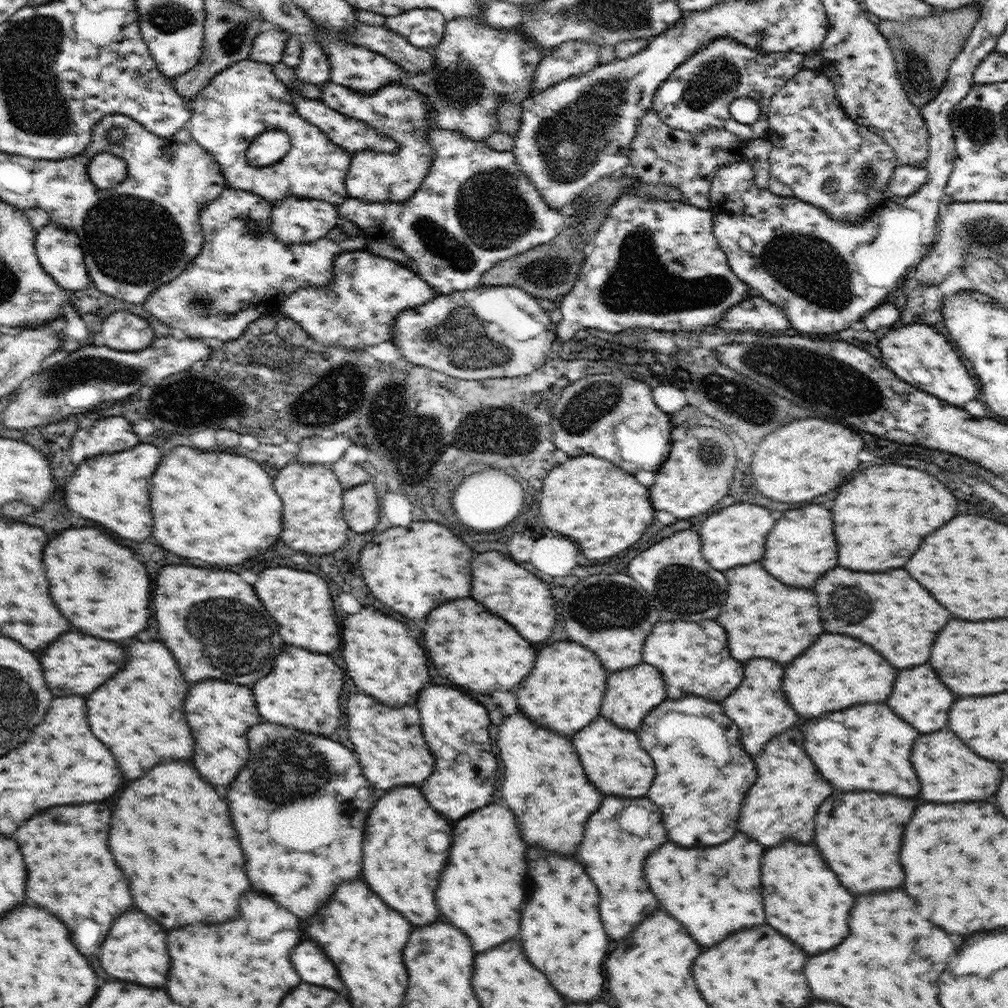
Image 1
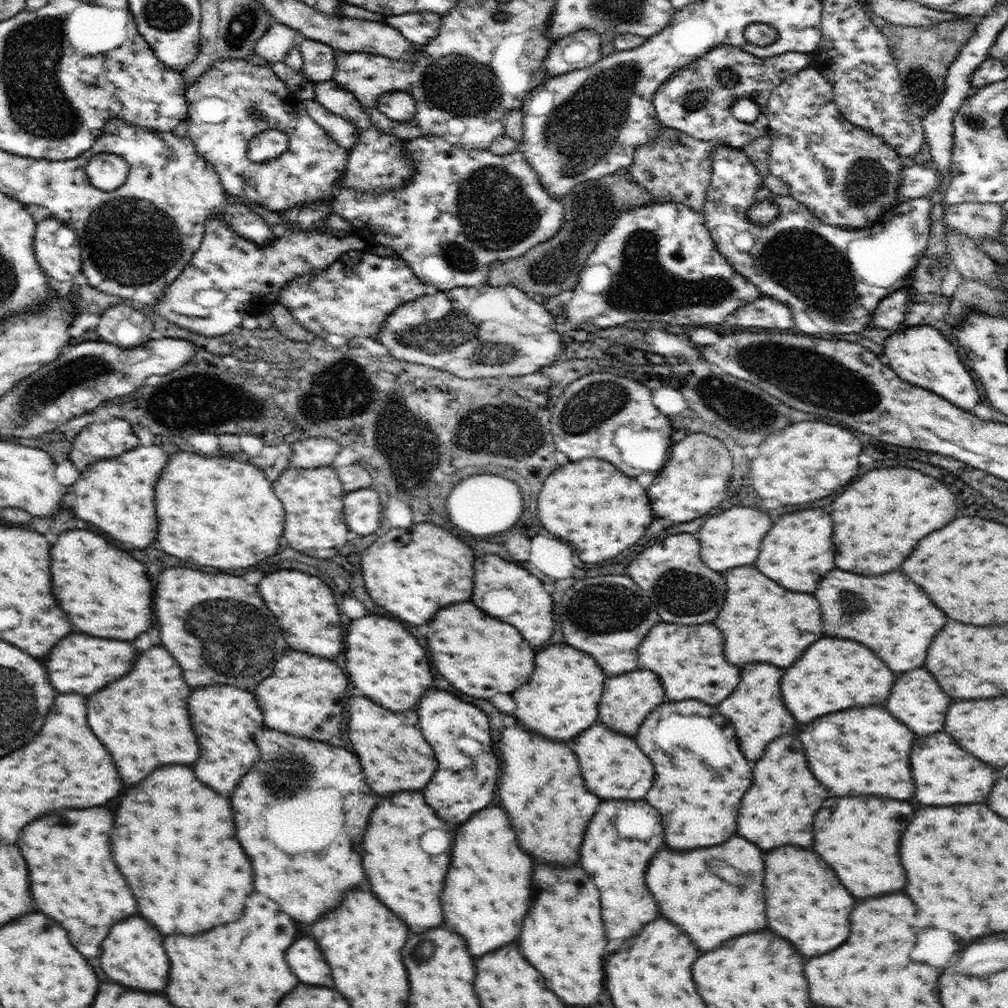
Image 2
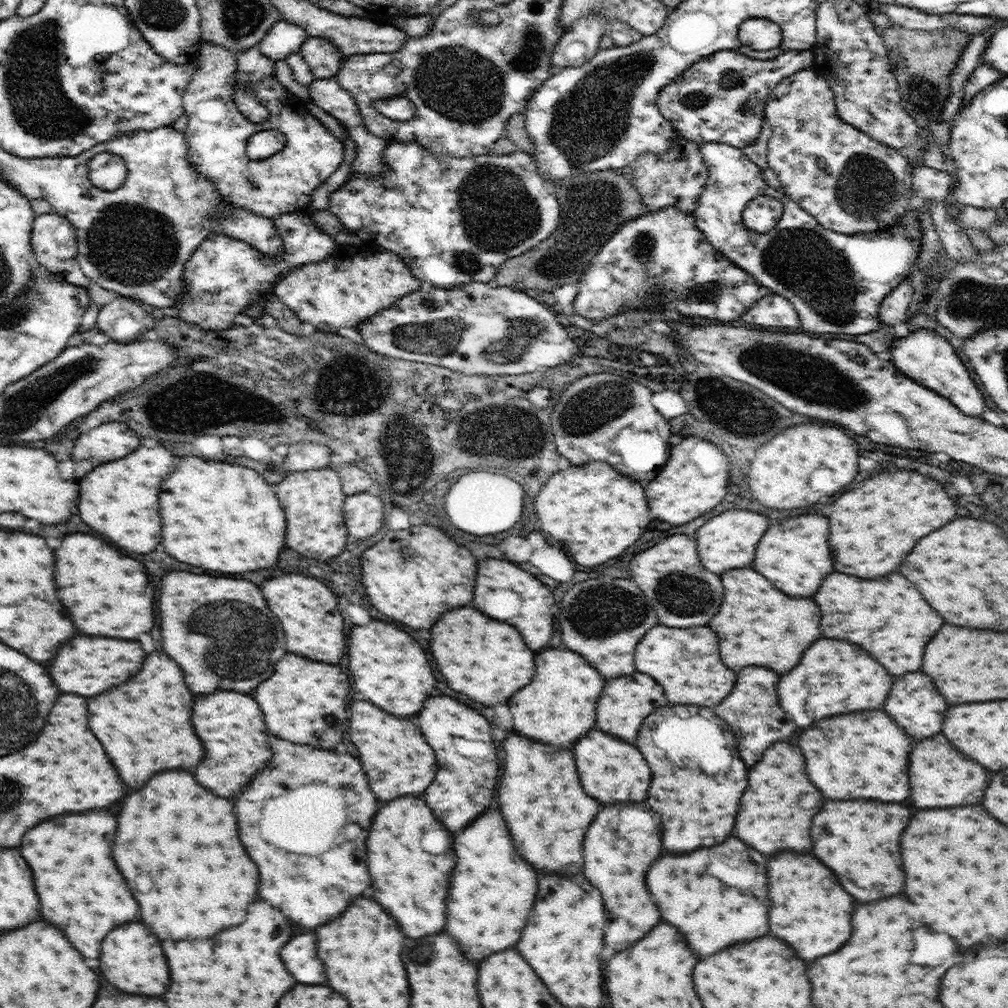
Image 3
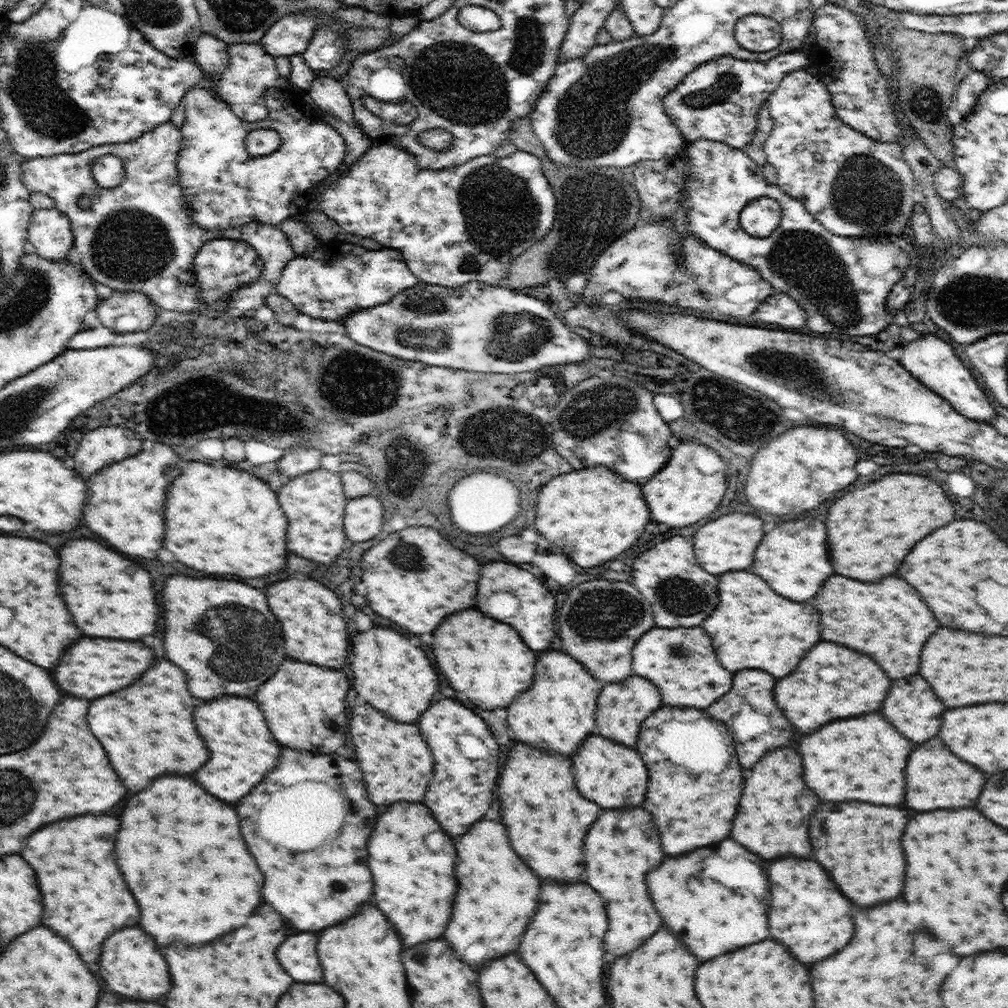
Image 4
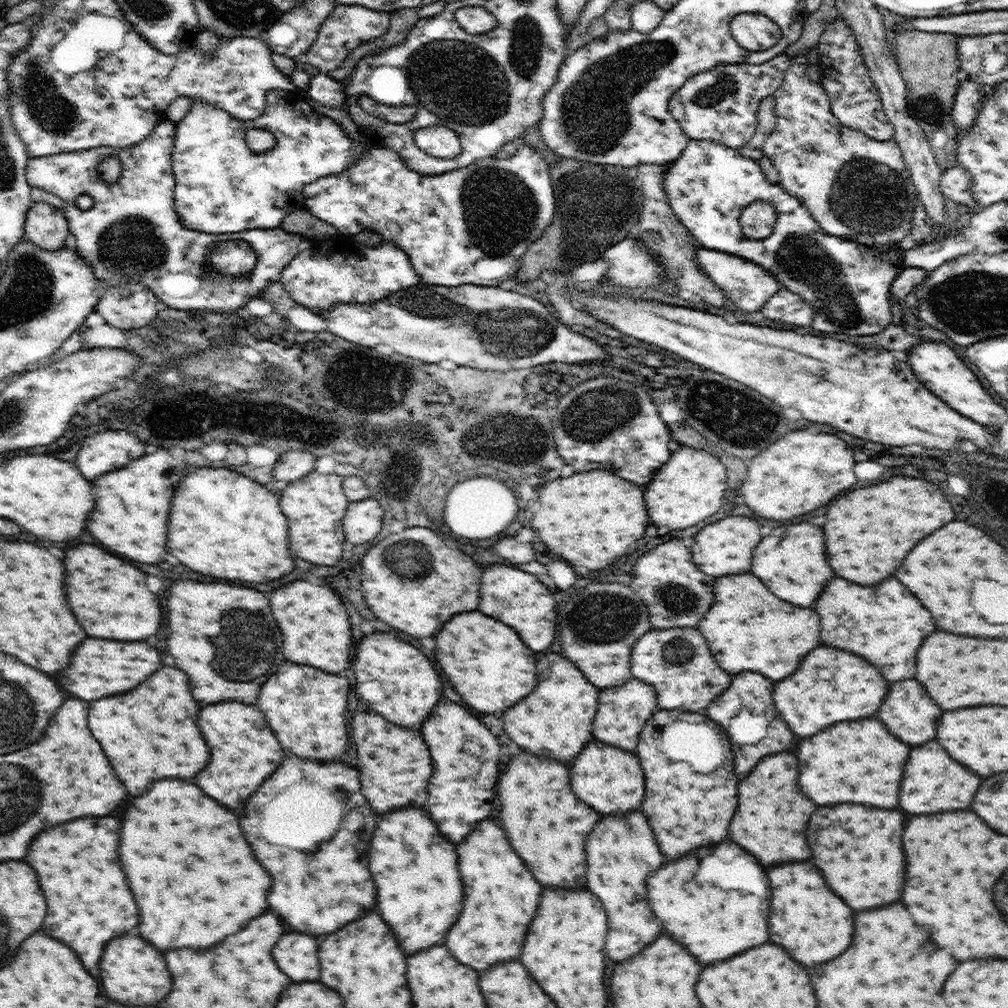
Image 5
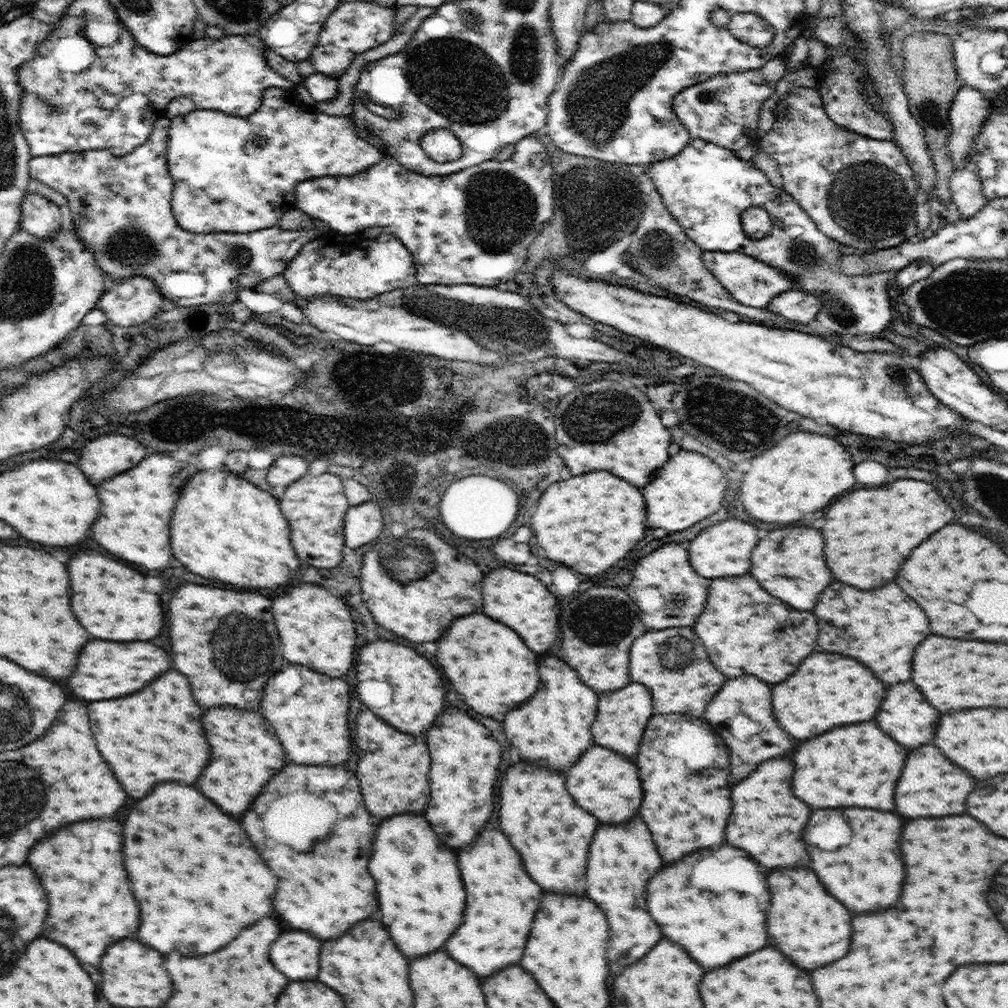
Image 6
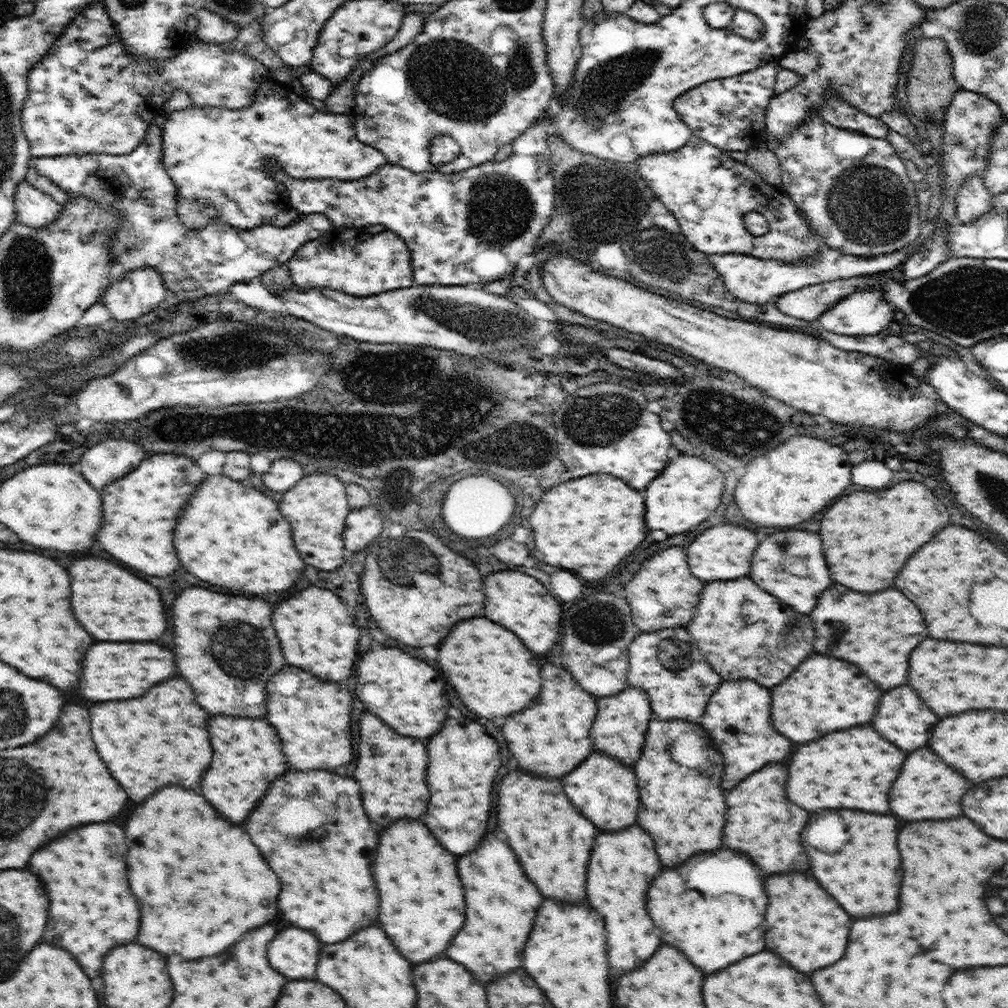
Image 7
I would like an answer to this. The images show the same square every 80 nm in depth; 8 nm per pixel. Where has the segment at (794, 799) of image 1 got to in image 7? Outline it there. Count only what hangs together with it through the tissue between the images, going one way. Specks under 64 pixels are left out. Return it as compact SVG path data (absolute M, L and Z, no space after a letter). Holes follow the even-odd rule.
M768 764L726 794L728 818L724 828L724 844L732 850L746 852L754 858L754 864L768 874L798 872L806 870L810 864L800 842L802 828L806 826L810 814L788 800L786 782L788 768L784 764Z

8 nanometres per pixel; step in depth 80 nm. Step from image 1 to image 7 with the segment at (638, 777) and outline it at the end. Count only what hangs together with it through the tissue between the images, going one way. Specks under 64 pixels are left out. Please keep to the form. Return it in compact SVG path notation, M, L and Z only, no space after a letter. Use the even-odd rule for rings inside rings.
M592 752L578 768L566 774L562 782L564 782L564 792L568 794L572 804L600 830L618 832L636 822L640 796L638 796L636 774L632 766L626 766L602 752Z

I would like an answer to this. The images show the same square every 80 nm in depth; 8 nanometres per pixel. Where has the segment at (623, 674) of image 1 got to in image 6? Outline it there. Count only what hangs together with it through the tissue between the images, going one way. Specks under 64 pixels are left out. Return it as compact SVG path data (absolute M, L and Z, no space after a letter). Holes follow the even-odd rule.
M632 682L622 690L604 692L598 700L598 714L596 714L596 720L592 724L594 742L600 744L600 746L606 746L606 748L610 748L618 754L624 754L628 758L634 756L638 752L644 728L646 728L650 716L654 714L652 710L654 710L652 696L650 696L650 690L644 688L644 684Z

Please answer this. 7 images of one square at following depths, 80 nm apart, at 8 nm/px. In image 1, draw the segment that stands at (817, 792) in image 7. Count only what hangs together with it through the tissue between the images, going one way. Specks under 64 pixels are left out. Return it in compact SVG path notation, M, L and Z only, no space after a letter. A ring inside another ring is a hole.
M862 704L842 712L830 712L822 718L808 720L802 732L808 756L834 788L842 792L876 790L896 796L916 796L920 792L920 780L910 762L918 730L898 718L888 704ZM824 722L830 722L830 726L826 728Z

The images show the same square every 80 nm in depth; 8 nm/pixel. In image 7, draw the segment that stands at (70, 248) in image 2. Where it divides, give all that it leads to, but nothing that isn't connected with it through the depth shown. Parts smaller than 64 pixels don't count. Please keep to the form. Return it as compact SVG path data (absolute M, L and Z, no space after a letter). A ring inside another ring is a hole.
M27 179L17 184L14 195L17 220L31 228L44 228L61 216L63 205L38 191Z

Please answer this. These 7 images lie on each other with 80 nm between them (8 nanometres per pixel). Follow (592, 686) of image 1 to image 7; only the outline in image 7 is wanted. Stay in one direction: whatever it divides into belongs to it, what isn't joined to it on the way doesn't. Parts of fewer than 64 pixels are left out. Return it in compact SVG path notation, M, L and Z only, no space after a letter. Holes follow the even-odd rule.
M554 664L542 666L542 690L536 702L522 712L510 714L502 728L510 752L518 758L518 766L546 778L560 778L574 770L594 748L590 728L597 715L596 699L578 688L566 668Z

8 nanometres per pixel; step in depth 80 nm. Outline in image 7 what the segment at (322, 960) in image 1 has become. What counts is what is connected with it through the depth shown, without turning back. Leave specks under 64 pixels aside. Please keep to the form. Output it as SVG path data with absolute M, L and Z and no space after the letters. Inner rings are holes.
M286 928L268 946L268 958L274 970L290 980L316 978L316 964L320 956L320 940L302 930Z

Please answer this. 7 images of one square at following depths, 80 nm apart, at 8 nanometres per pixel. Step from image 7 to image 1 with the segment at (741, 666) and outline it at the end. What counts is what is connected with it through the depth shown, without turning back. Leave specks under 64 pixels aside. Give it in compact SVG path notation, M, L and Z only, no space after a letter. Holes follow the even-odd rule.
M760 562L730 568L724 574L730 582L730 600L722 606L718 622L726 628L730 654L738 662L750 658L772 658L780 664L788 664L824 632L814 590L782 584L770 576Z

